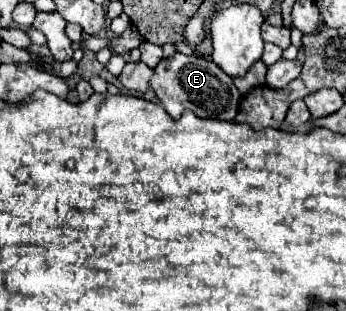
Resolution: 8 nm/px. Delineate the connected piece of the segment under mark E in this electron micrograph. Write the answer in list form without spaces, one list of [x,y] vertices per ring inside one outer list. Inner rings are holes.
[[[173,54],[171,58],[163,58],[155,74],[151,78],[151,88],[155,90],[157,98],[161,100],[163,108],[171,114],[173,120],[179,120],[183,110],[193,110],[199,118],[219,118],[219,120],[233,120],[239,112],[241,92],[233,84],[233,78],[227,76],[213,60],[205,56],[185,56]]]

